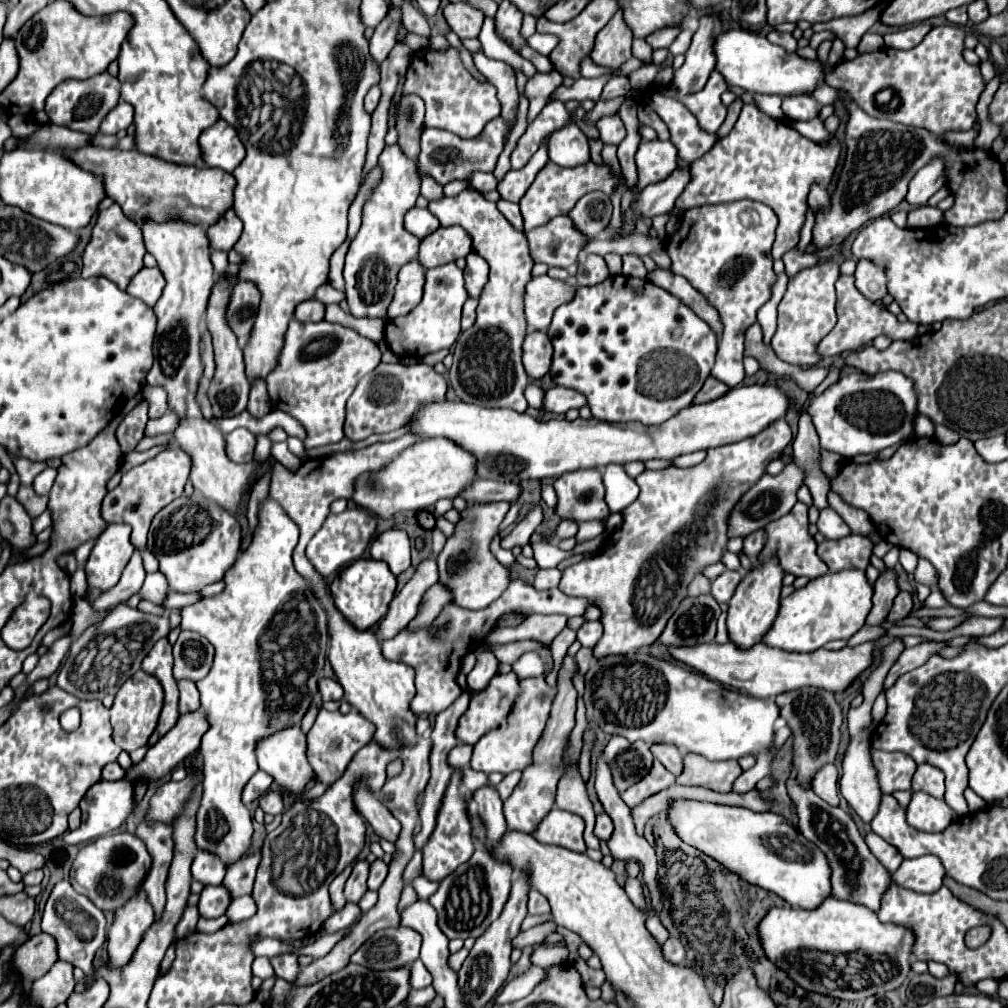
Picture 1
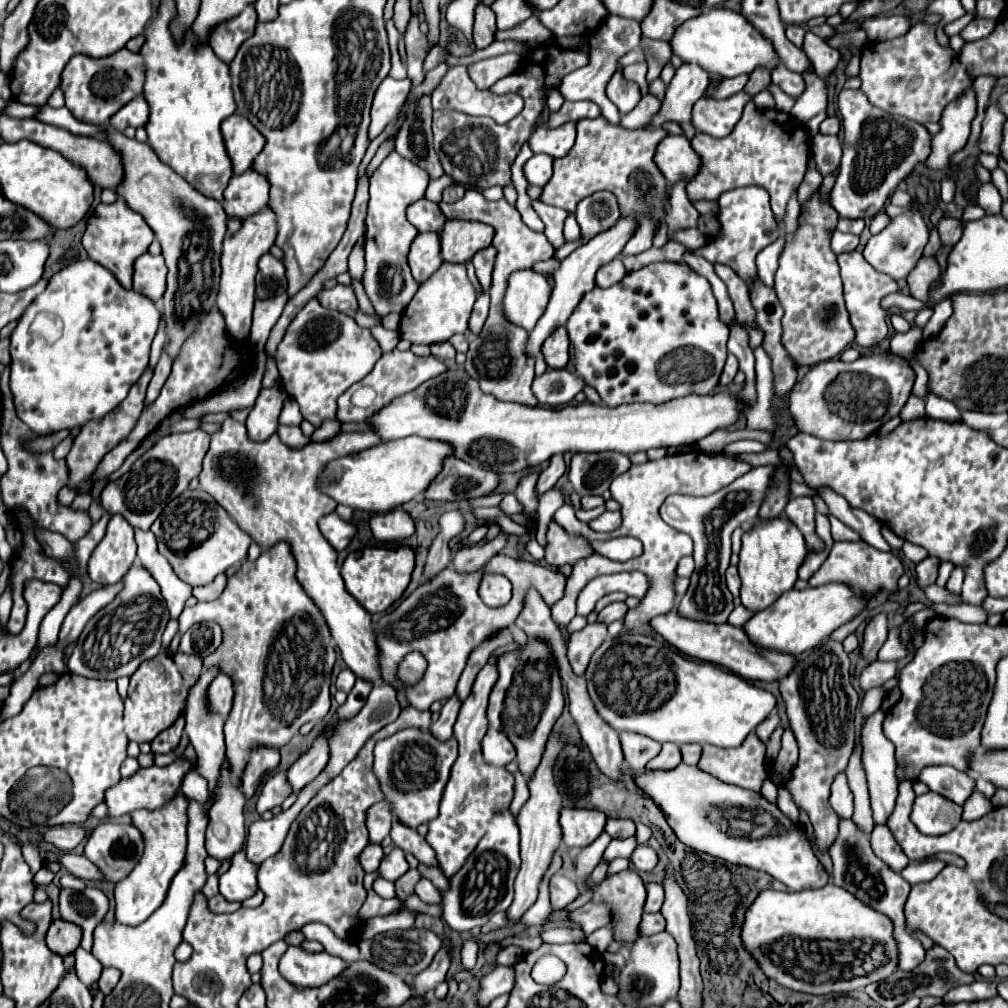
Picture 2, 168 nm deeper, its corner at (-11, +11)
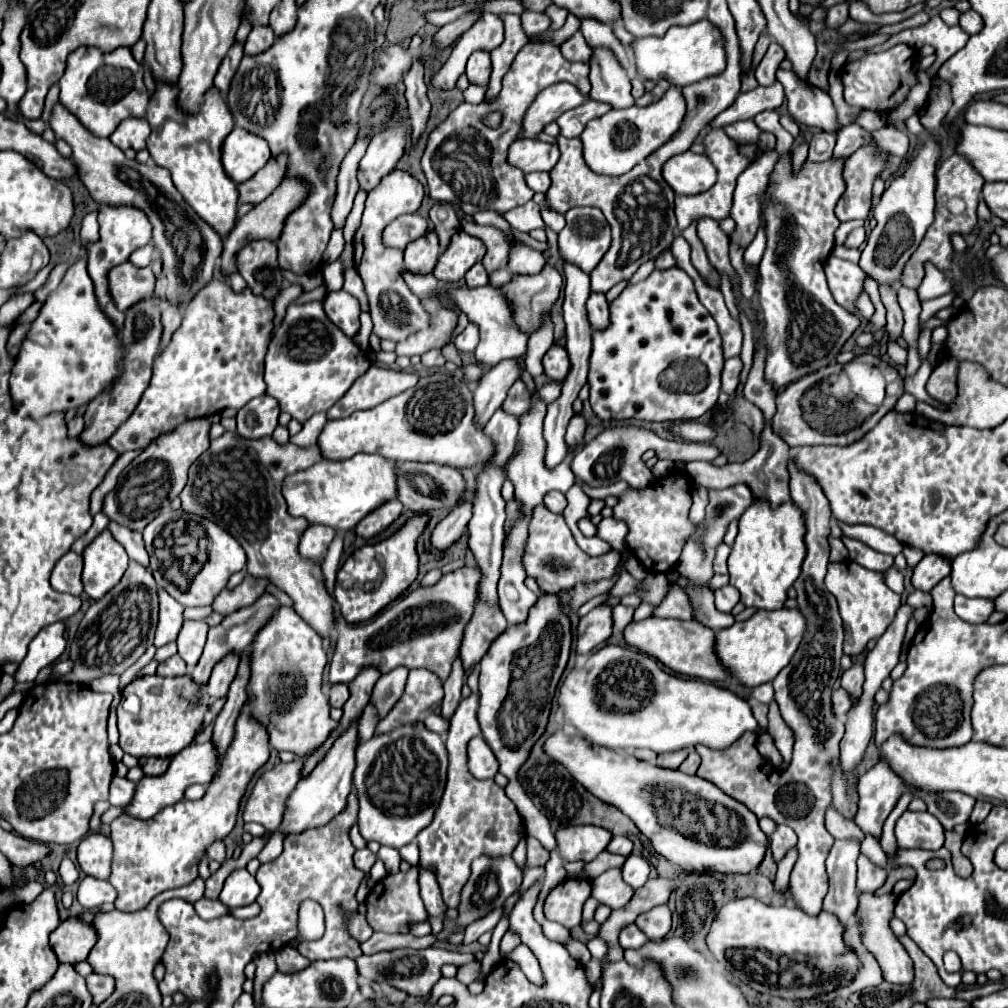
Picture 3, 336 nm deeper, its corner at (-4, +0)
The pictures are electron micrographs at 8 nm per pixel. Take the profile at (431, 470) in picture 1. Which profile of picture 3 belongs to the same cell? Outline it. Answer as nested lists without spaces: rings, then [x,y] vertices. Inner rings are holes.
[[[356,454],[354,458],[334,462],[322,460],[308,470],[288,476],[282,484],[282,496],[292,516],[304,516],[310,524],[324,524],[346,532],[380,508],[380,504],[396,498],[396,468],[396,460],[370,454]]]

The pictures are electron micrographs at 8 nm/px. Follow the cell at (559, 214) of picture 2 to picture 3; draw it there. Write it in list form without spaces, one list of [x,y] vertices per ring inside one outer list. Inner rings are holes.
[[[528,202],[520,208],[514,208],[510,212],[504,214],[504,218],[508,220],[508,224],[520,232],[530,232],[536,228],[546,228],[542,216],[540,216],[540,206],[536,202]]]

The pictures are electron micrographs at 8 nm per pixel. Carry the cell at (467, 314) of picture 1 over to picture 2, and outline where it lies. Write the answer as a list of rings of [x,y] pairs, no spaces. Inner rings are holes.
[[[483,293],[483,295],[477,297],[475,307],[473,307],[473,313],[469,317],[469,331],[473,335],[477,335],[483,329],[483,323],[487,319],[487,313],[489,313],[489,293]]]

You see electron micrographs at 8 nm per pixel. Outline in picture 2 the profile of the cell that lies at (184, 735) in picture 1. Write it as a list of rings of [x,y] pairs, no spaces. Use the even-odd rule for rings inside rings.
[[[227,675],[215,677],[211,683],[211,709],[217,713],[229,713],[233,701],[233,681]]]

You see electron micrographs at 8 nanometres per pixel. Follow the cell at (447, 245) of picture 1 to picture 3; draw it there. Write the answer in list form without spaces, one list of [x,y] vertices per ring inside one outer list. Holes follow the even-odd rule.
[[[458,230],[444,254],[438,258],[438,264],[434,268],[434,276],[440,282],[460,282],[464,274],[484,258],[486,246],[482,240],[468,236],[466,232]]]

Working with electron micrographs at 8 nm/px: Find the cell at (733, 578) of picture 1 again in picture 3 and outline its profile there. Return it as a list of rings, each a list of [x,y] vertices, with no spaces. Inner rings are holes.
[[[730,584],[718,588],[718,590],[714,592],[714,596],[716,596],[716,608],[718,608],[720,612],[730,612],[730,610],[738,604],[738,600],[740,600],[738,590],[736,590],[734,586],[730,586]]]

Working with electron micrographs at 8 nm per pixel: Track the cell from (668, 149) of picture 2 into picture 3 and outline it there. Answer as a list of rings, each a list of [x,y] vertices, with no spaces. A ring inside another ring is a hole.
[[[682,152],[662,168],[662,176],[676,194],[692,196],[706,192],[716,182],[716,168],[704,154]]]

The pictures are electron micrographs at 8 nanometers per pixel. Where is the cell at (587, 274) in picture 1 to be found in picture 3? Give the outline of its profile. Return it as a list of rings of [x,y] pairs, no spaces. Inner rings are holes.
[[[590,292],[588,298],[588,320],[594,330],[602,330],[608,326],[608,300],[602,292]]]

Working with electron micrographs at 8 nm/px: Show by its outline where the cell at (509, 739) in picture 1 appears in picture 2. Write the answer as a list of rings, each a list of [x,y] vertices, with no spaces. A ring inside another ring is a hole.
[[[489,729],[481,741],[481,751],[485,763],[495,767],[505,767],[509,761],[515,759],[515,747],[507,741],[507,735],[495,729]]]

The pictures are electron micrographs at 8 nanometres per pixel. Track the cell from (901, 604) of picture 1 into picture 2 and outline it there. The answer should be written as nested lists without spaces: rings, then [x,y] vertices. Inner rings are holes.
[[[925,557],[921,563],[917,563],[917,585],[923,589],[927,585],[933,585],[939,571],[939,559],[937,557]]]

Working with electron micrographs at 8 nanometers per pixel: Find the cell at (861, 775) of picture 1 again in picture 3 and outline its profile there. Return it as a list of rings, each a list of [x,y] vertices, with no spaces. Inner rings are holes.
[[[864,836],[864,842],[862,842],[862,854],[866,854],[874,864],[886,868],[886,854],[880,846],[880,840],[876,840],[876,836]]]

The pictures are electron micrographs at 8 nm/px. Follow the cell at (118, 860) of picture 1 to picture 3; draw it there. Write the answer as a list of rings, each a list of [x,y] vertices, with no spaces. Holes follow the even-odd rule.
[[[88,834],[78,846],[78,864],[80,864],[84,874],[94,876],[94,878],[108,880],[108,872],[112,872],[112,856],[114,856],[112,840],[108,836],[102,836],[102,834]]]

